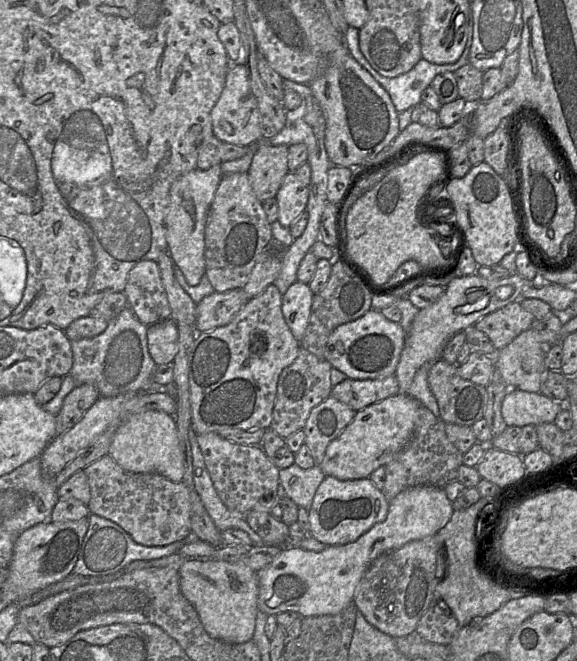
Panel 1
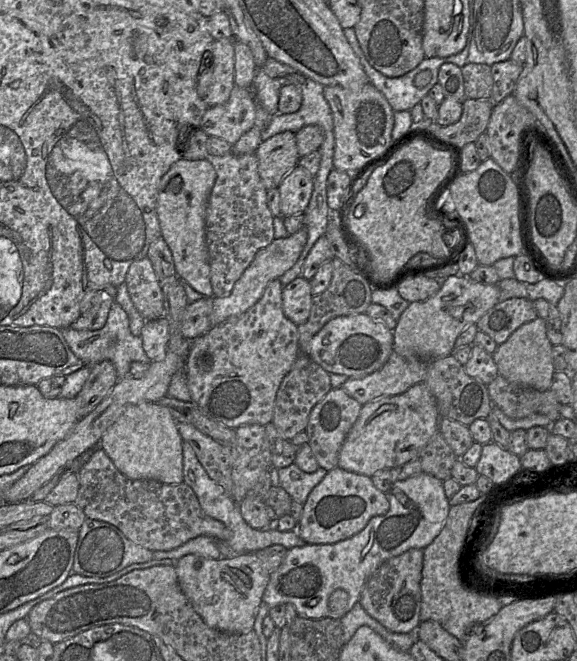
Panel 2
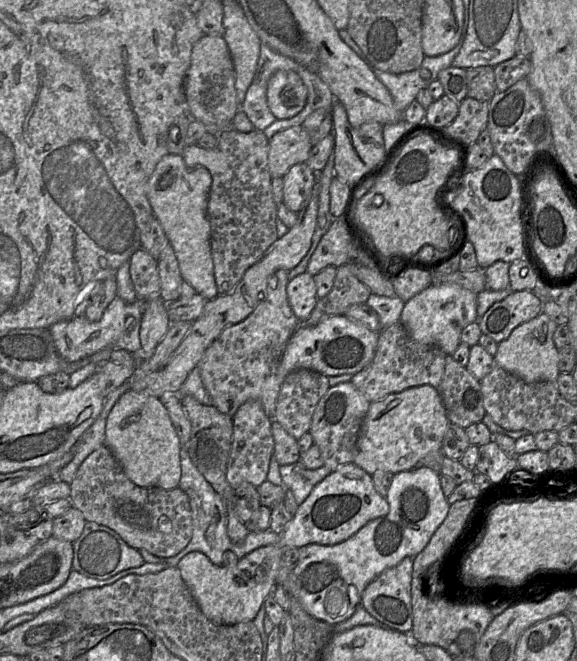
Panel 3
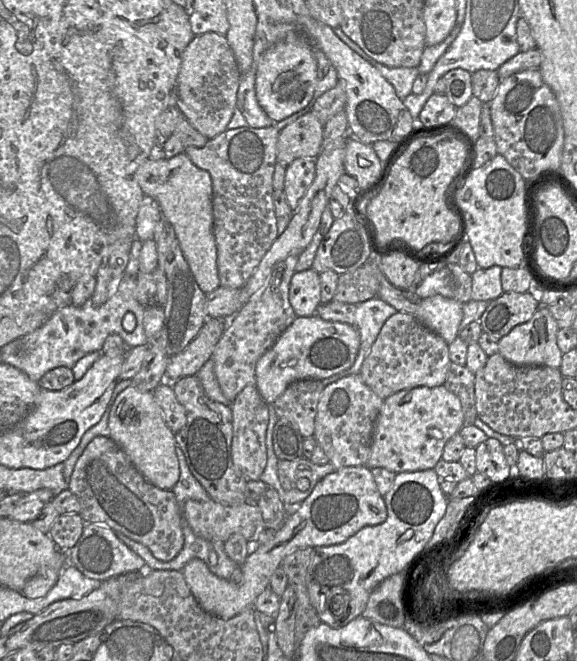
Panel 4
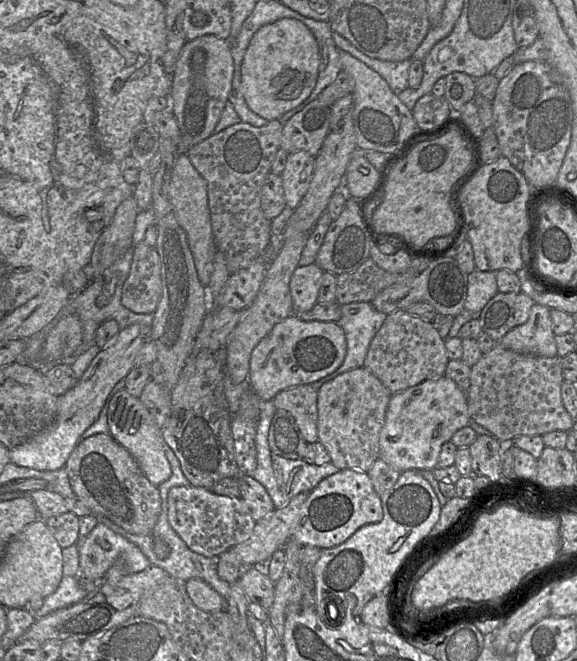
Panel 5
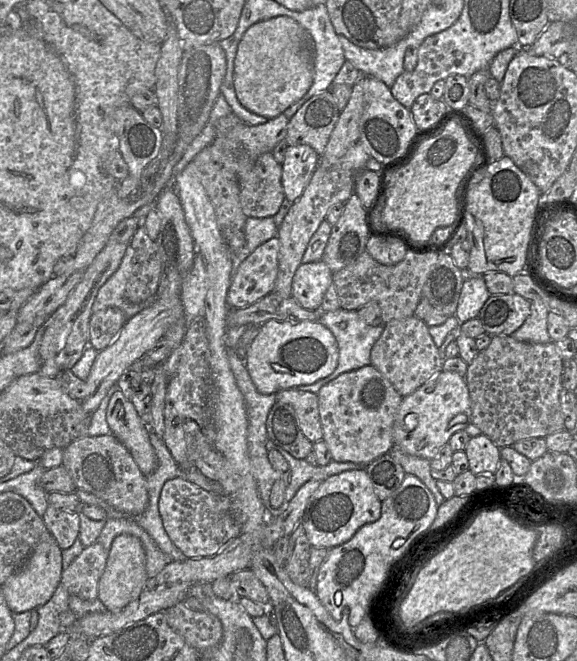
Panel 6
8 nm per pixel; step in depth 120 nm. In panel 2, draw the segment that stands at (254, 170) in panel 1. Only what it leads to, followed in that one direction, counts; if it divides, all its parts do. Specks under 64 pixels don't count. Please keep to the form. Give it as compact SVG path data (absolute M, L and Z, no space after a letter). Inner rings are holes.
M285 131L262 141L255 151L258 173L264 187L278 188L282 179L298 165L296 133Z

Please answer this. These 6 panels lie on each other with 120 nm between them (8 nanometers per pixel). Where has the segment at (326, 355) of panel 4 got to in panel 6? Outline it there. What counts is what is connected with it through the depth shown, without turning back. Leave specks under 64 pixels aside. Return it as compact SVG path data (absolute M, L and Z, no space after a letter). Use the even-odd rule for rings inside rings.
M269 320L249 346L245 367L258 392L277 394L281 390L311 385L329 376L337 367L338 346L332 332L319 321Z

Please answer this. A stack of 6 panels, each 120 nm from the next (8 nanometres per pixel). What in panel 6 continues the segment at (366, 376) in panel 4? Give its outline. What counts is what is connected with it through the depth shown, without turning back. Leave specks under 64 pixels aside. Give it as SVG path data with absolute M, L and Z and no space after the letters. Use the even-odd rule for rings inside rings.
M411 316L405 319L394 319L388 322L379 339L371 350L371 365L383 374L402 396L408 396L443 371L443 359L435 345L428 325L420 318Z

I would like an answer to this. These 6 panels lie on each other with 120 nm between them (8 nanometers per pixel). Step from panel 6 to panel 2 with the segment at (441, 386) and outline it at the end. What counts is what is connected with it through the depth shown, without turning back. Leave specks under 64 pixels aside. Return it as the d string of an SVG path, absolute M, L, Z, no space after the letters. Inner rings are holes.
M425 382L413 385L402 394L370 401L362 406L347 434L339 453L338 467L368 477L383 469L399 467L419 455L439 431L439 422L435 397Z

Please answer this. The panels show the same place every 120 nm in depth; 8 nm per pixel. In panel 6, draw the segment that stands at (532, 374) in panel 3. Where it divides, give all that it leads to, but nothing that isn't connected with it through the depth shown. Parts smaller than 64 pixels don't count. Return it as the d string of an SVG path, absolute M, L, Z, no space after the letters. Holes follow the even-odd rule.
M541 299L531 301L529 317L510 336L519 341L532 343L551 342L547 327L548 313L548 306Z

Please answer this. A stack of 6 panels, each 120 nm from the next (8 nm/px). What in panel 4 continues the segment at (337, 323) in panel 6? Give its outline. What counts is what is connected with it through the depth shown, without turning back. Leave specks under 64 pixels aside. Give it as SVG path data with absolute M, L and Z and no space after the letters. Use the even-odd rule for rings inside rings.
M374 297L355 305L354 327L358 331L360 337L360 345L356 359L349 369L321 380L321 383L325 387L346 376L360 374L362 364L368 356L382 326L389 317L397 312L394 307L378 297Z

